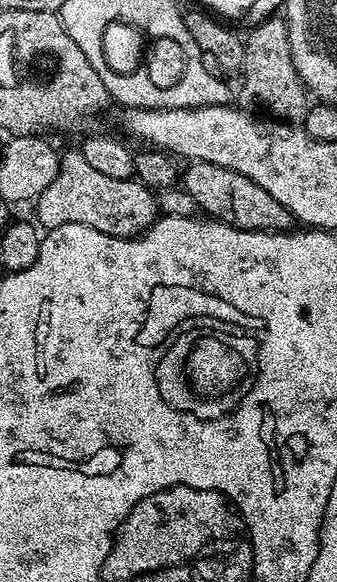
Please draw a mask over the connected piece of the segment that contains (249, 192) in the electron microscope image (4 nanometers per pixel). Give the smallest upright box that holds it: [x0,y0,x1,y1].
[182,160,296,232]

